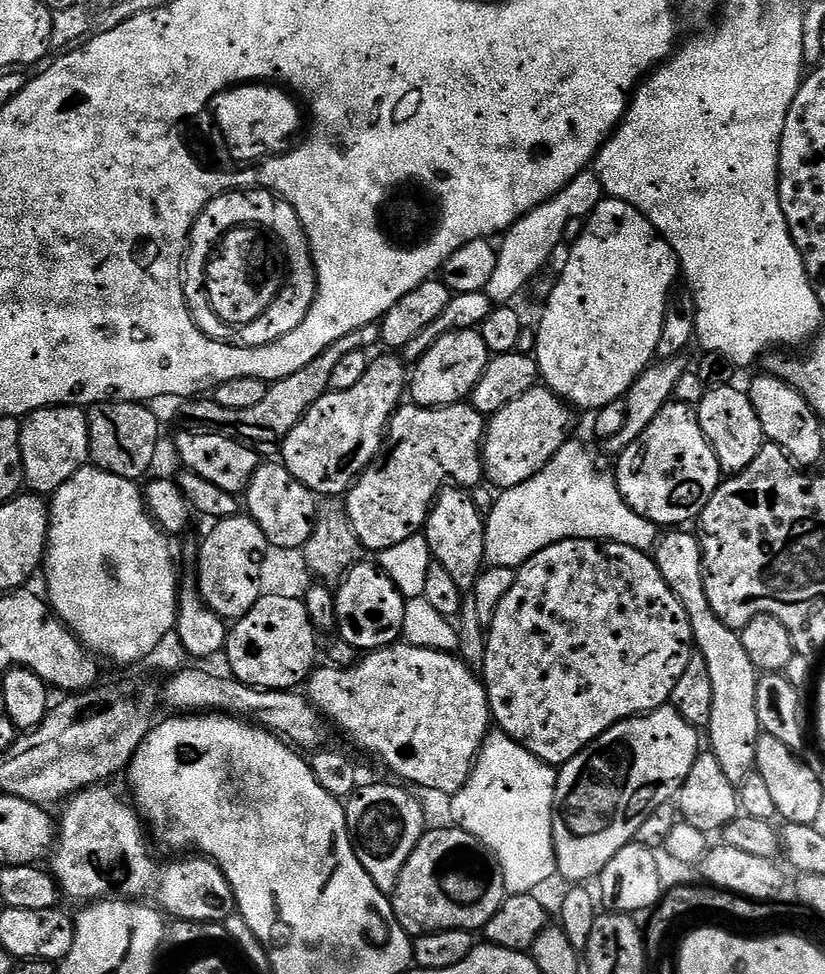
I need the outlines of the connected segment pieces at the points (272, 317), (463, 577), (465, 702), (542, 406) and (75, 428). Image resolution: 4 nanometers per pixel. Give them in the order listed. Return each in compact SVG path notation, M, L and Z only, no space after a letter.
M233 190L224 193L223 196L215 196L200 211L196 225L192 227L190 242L198 242L198 244L206 244L206 246L218 246L218 242L222 238L226 238L230 230L240 230L240 226L250 226L250 229L252 226L256 226L258 234L267 237L269 243L275 245L282 253L287 267L288 264L292 267L292 288L281 286L274 291L276 296L286 298L286 304L292 306L290 308L292 312L286 312L278 304L274 306L268 300L262 306L262 310L252 316L252 328L248 328L244 332L245 345L261 348L282 339L298 326L302 326L310 306L316 301L316 268L312 265L312 251L308 248L308 239L298 214L287 200L267 190Z
M448 486L441 491L428 513L426 525L426 539L431 559L437 564L446 566L447 572L454 577L454 582L465 590L476 586L476 579L480 577L484 562L484 525L485 517L482 508L471 500L465 489Z
M397 642L391 644L389 648L378 648L374 652L367 653L363 658L358 659L356 664L348 668L335 666L317 667L306 681L306 695L312 701L313 706L320 711L321 716L327 718L331 723L333 720L362 751L369 752L372 756L377 756L394 775L401 776L401 778L396 778L401 781L409 780L409 782L404 782L409 785L417 784L420 788L429 788L432 792L454 794L458 790L462 790L462 786L466 786L466 782L472 773L472 765L476 762L476 756L480 753L480 748L484 745L484 739L486 739L494 724L483 679L477 673L475 676L458 657L459 655L450 652L439 652L429 648L419 648L407 642Z
M546 386L526 390L522 398L514 398L514 402L502 406L502 410L498 410L487 421L484 433L482 472L486 480L489 480L496 490L503 490L534 478L534 474L538 474L538 470L542 470L542 466L546 466L546 462L550 462L550 458L558 454L561 446L568 443L570 439L568 431L572 428L572 415L574 415L573 409Z
M83 407L40 408L23 417L20 433L24 483L33 493L51 494L58 491L75 472L89 463L88 413Z

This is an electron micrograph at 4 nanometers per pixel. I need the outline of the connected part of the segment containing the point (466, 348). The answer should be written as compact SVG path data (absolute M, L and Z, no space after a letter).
M479 331L448 332L428 347L423 358L415 361L414 367L410 372L411 403L419 404L421 408L444 408L448 404L467 401L471 397L478 378L482 378L482 370L486 370L489 359L488 347L484 339L480 337Z

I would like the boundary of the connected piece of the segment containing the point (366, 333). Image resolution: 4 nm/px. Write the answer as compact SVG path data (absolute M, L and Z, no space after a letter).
M379 323L367 324L350 334L346 334L346 338L342 338L330 345L324 351L322 359L316 360L306 369L306 375L303 378L301 373L295 372L290 374L290 378L282 378L275 381L269 387L266 398L262 398L262 402L258 402L258 406L250 406L246 410L226 410L226 406L218 406L215 399L196 398L191 402L185 403L188 405L185 406L184 412L196 423L193 425L203 426L205 429L214 431L220 436L237 440L242 446L259 452L261 457L275 457L272 455L275 452L277 455L281 451L284 439L288 437L290 430L294 430L294 426L298 426L300 417L308 413L308 407L313 404L318 393L325 387L328 373L332 371L334 366L338 366L338 361L345 354L361 350L372 350L375 344L379 345L380 343Z

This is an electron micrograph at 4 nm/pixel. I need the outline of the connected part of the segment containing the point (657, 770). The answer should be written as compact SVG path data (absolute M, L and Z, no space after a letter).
M665 706L653 712L645 712L643 716L634 716L630 720L623 720L610 726L610 730L606 730L594 743L586 745L577 756L559 765L556 773L554 810L552 811L552 841L556 851L557 873L561 877L564 875L566 879L572 880L568 882L595 881L606 866L606 862L610 862L610 858L614 858L614 854L618 854L618 850L622 850L627 844L635 841L642 822L646 822L646 818L650 818L650 814L654 814L654 810L658 810L658 806L669 803L679 793L680 787L686 782L686 774L690 774L690 766L694 766L697 756L702 751L700 740L702 744L701 733L694 726L690 726L690 722L686 722L686 718L682 718L682 714L678 714L670 706Z

